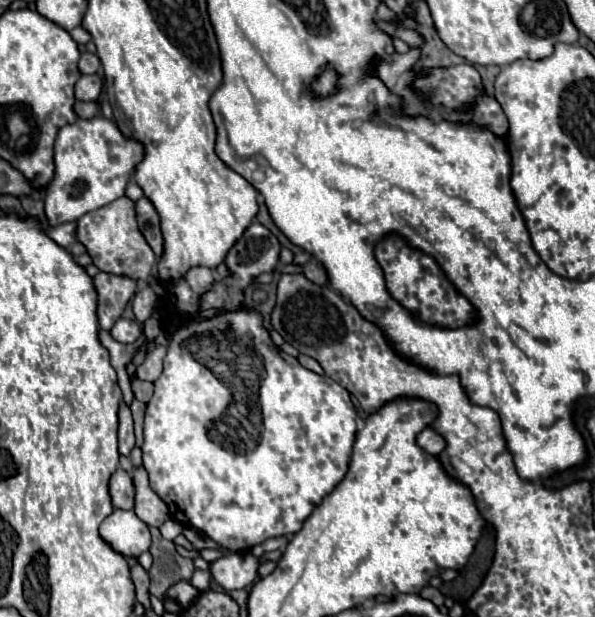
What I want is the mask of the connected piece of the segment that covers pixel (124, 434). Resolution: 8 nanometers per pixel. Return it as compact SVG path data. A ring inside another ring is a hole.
M124 403L120 405L118 417L120 417L120 427L118 427L118 451L120 451L120 455L128 457L130 451L134 449L134 429L132 429L130 409L128 409Z

